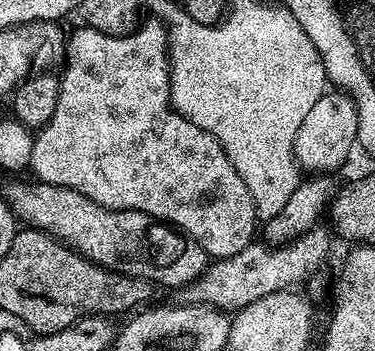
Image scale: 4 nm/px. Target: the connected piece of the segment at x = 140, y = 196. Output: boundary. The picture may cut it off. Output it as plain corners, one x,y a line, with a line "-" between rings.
151,19
155,21
144,20
138,27
125,32
125,33
102,33
96,29
90,27
82,27
75,34
68,36
65,41
65,64
62,66
63,73
59,77
59,94
57,95
57,107
53,111
53,115
49,119
47,125
44,125
42,129
38,130
34,134
32,159
29,166
30,172
35,172
34,175
38,180
44,181
46,185
60,185
65,189
72,189
77,191
81,195
85,195
89,199
93,199
93,203
97,203
101,207
106,209
132,209
133,211
145,211
156,222
168,221
171,225
176,225
181,229
186,236
194,239
197,243
201,243
201,247
206,251
208,258
222,259
224,257
232,257
237,255
241,251
245,251
245,247
249,247
256,240
257,237
257,223
255,227
255,221
257,222
257,214
255,212
255,200
253,195
249,195
249,187
245,187
245,179
241,179
241,175
237,175
237,171
233,167
233,163
229,163
229,155
225,155
225,151
221,147
221,143
217,139
213,139
213,135
209,135
209,131
205,131
201,127
197,127
197,123
189,123
189,119
185,119
176,111
171,105
171,60
167,57
167,26
163,24
162,20

